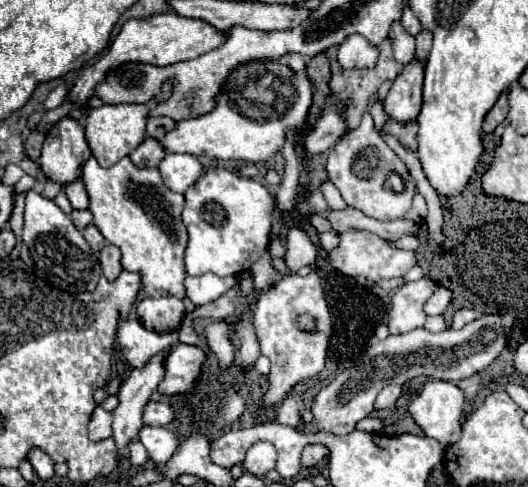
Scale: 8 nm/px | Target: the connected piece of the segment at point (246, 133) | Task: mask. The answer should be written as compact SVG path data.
M254 61L232 71L212 113L198 119L180 121L158 141L166 153L190 153L212 159L242 159L252 163L268 161L280 151L288 129L296 131L306 123L310 103L312 83L306 79L306 75L294 73L290 67L280 65L278 61Z

